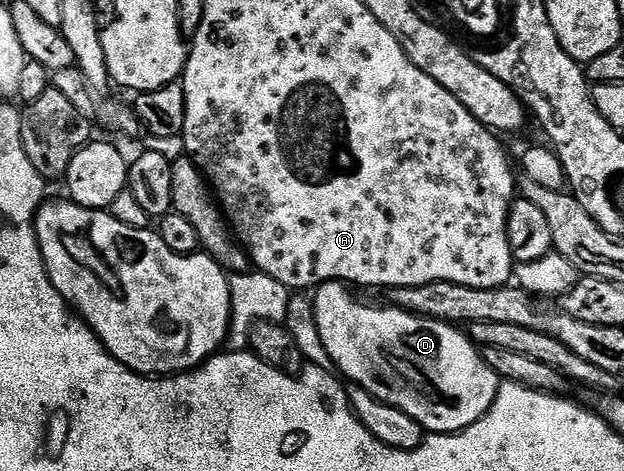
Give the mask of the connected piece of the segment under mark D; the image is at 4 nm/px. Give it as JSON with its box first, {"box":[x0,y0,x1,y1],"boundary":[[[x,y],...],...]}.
{"box":[313,283,499,435],"boundary":[[[321,283],[313,291],[321,344],[335,362],[335,371],[344,380],[364,387],[382,403],[401,409],[401,413],[409,413],[413,421],[423,426],[424,432],[436,435],[454,435],[456,431],[463,431],[491,408],[499,392],[499,374],[483,360],[482,350],[463,351],[465,335],[459,332],[462,330],[456,324],[445,323],[441,319],[426,319],[390,305],[366,307],[347,291],[350,290],[341,283]]]}

